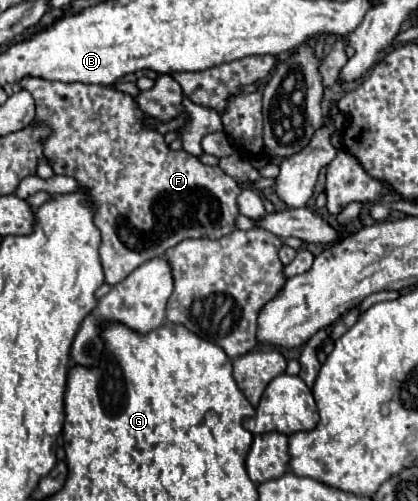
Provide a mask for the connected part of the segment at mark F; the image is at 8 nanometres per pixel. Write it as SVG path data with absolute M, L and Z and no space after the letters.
M24 78L20 84L36 100L36 118L32 126L46 124L52 128L52 134L44 142L44 156L54 174L74 176L96 206L94 222L102 232L100 260L106 284L114 286L122 282L134 268L150 258L164 256L166 250L174 248L174 244L180 244L184 238L206 236L216 240L236 230L236 220L240 216L236 200L242 192L238 182L220 170L220 166L202 164L184 150L170 150L162 134L142 126L144 114L130 94L116 92L110 86L62 84L42 78Z

